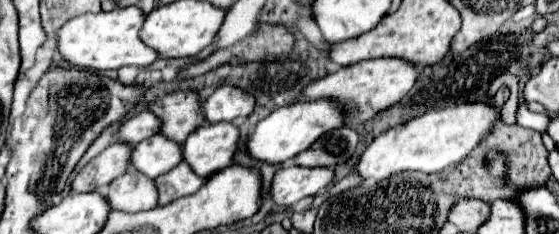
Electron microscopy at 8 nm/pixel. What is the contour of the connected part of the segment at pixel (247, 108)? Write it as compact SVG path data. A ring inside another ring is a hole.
M220 86L214 90L214 94L200 102L204 120L210 124L248 118L254 110L254 104L254 96L236 86Z

